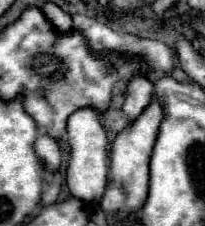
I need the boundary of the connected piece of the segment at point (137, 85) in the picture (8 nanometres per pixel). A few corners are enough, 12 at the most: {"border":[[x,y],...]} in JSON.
{"border":[[135,76],[123,112],[133,122],[151,102],[153,84]]}

